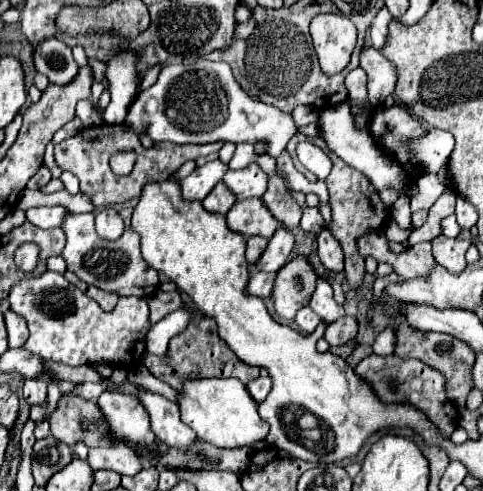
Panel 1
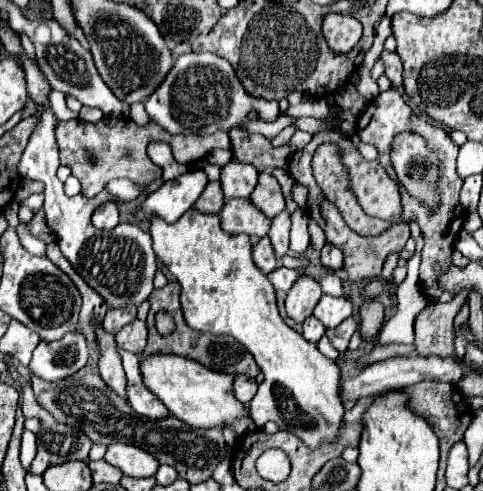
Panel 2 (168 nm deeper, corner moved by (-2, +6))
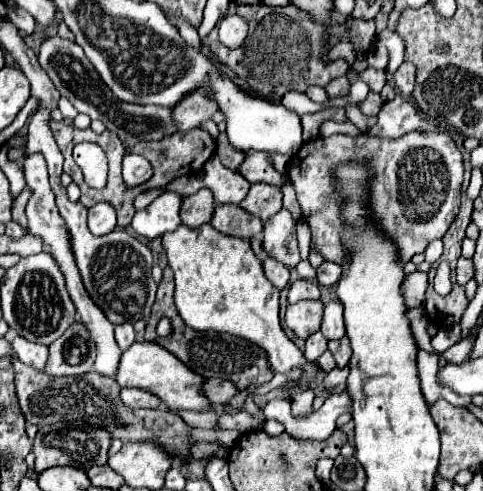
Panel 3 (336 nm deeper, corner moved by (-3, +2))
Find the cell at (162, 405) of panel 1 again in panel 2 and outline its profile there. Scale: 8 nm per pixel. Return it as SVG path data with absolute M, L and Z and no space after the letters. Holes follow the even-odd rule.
M120 350L120 356L124 362L124 372L126 372L126 396L134 412L152 420L166 418L170 414L166 406L154 394L150 394L150 390L144 388L142 384L140 370L138 370L138 356L124 350Z

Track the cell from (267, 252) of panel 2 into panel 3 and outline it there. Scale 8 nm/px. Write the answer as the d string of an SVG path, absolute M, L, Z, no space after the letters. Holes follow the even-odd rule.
M265 258L263 260L263 270L265 270L265 276L269 278L269 282L275 286L275 288L285 288L287 282L289 282L289 268L279 264L277 260L273 258Z

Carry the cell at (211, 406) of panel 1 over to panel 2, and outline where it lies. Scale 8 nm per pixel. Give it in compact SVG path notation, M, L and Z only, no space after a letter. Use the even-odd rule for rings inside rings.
M144 352L138 354L140 356L140 374L142 374L142 382L146 388L150 388L152 394L156 394L162 404L182 422L186 422L188 426L192 428L216 428L216 426L224 426L224 424L230 424L240 436L244 432L250 432L254 430L254 422L250 420L250 414L246 410L244 404L240 404L238 400L234 400L232 396L232 380L234 376L230 374L222 374L222 372L214 372L190 358L184 358L184 356L176 356L176 354L148 354L144 356Z

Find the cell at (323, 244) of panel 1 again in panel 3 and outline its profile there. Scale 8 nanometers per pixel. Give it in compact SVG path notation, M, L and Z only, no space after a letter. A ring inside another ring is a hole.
M323 262L317 268L317 280L323 286L333 286L341 278L341 272L343 272L343 268L339 264L335 264L335 262Z

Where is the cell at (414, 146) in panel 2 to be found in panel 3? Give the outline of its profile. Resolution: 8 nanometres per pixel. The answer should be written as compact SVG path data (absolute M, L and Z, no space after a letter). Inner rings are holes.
M409 132L397 140L389 140L389 138L379 140L379 138L373 138L369 134L359 134L357 138L345 136L345 134L333 134L329 138L319 136L311 142L305 142L301 146L301 150L291 158L289 178L295 186L297 202L301 204L303 218L311 228L315 246L323 254L325 260L337 262L343 268L347 268L347 264L349 264L349 254L347 254L349 250L343 246L343 236L347 232L347 226L341 220L343 204L341 204L341 198L337 192L337 180L335 180L335 168L343 166L347 162L369 164L369 168L373 172L373 176L369 178L369 184L371 184L369 208L373 210L371 216L373 216L375 224L379 224L379 228L383 228L383 234L391 242L395 242L401 262L409 262L413 258L413 254L423 252L431 240L441 238L447 232L453 218L457 216L461 180L463 180L463 160L461 160L461 152L457 150L457 146L449 134L443 134L443 132Z

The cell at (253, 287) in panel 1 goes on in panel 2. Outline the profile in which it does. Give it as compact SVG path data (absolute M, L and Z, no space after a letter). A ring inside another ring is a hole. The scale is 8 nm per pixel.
M284 266L268 274L268 280L274 284L274 288L284 290L284 292L288 292L298 278L300 278L300 274L296 270L290 270L290 268L284 268Z

